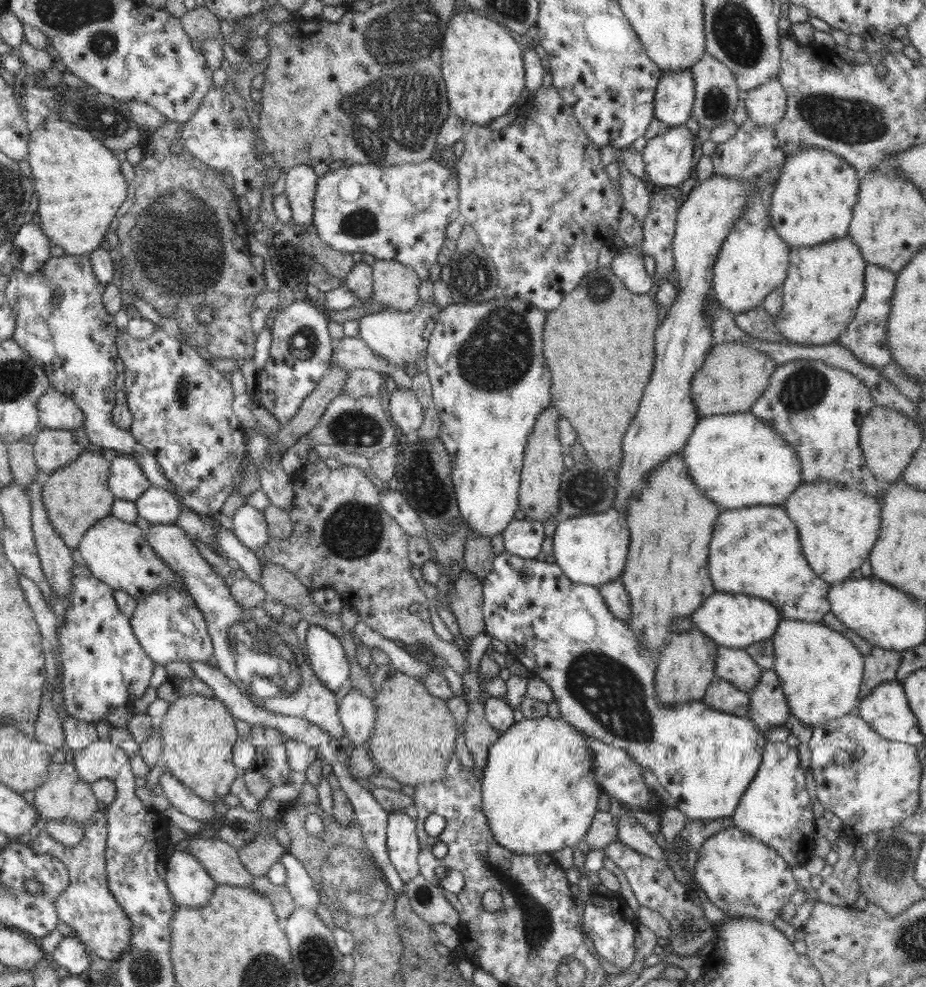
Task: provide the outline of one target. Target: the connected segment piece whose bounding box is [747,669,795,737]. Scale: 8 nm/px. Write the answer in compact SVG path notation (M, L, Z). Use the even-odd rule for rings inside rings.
M772 669L763 671L758 686L749 692L750 712L747 718L752 719L758 731L767 737L770 729L779 725L788 727L795 719L790 713L782 683Z

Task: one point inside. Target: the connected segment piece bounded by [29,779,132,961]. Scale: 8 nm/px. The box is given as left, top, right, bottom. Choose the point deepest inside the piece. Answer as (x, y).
(87, 905)

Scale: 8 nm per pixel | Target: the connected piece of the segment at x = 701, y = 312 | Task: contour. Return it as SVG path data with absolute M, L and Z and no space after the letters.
M713 174L708 178L708 181L704 180L692 188L688 199L680 206L673 239L674 268L680 284L676 288L676 301L670 308L663 310L664 320L660 322L655 331L656 362L654 362L654 372L652 372L650 382L644 390L638 414L634 416L628 432L625 432L623 436L623 457L614 477L615 491L617 492L614 507L620 512L627 512L627 501L637 490L645 487L648 475L657 466L666 462L667 458L686 446L697 420L701 418L691 401L689 390L694 373L702 368L706 354L712 348L713 330L711 320L707 318L707 312L714 306L722 308L713 295L713 266L724 240L736 227L737 220L743 215L744 209L748 207L748 195L750 193L752 193L752 188L738 182L736 178L724 178L724 176Z

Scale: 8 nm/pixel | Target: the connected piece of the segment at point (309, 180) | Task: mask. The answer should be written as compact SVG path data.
M298 165L285 173L286 191L292 219L296 224L309 226L314 219L314 196L318 188L318 175L311 167Z

